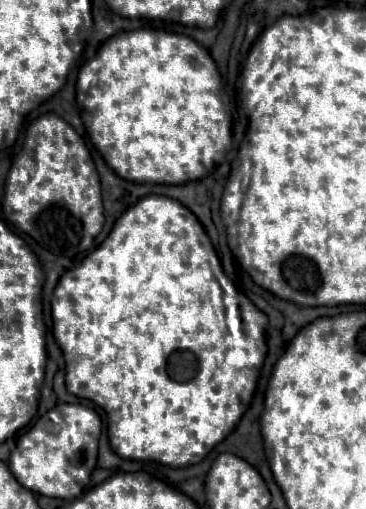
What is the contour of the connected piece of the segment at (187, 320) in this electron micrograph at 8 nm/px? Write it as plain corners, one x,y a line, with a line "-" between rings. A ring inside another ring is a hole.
144,196
140,202
136,202
130,210
126,210
114,224
108,238
90,252
80,266
64,272
54,288
52,294
52,322
54,322
54,338
58,346
62,348
64,360
66,360
66,388
70,394
78,398
92,400
96,406
100,406
108,416
108,438
114,448
114,452
128,460
154,460
164,466
180,468
188,464
202,462
208,452
222,442
230,430
238,424
240,416
248,408
252,394
256,388
259,372
262,370
267,345
264,332
268,326
268,316
258,310
246,295
235,287
233,282
223,271
220,259
214,250
209,237
201,223
194,214
180,204
178,200
172,200
168,196
-
196,312
194,318
194,330
192,330
192,318
190,314

